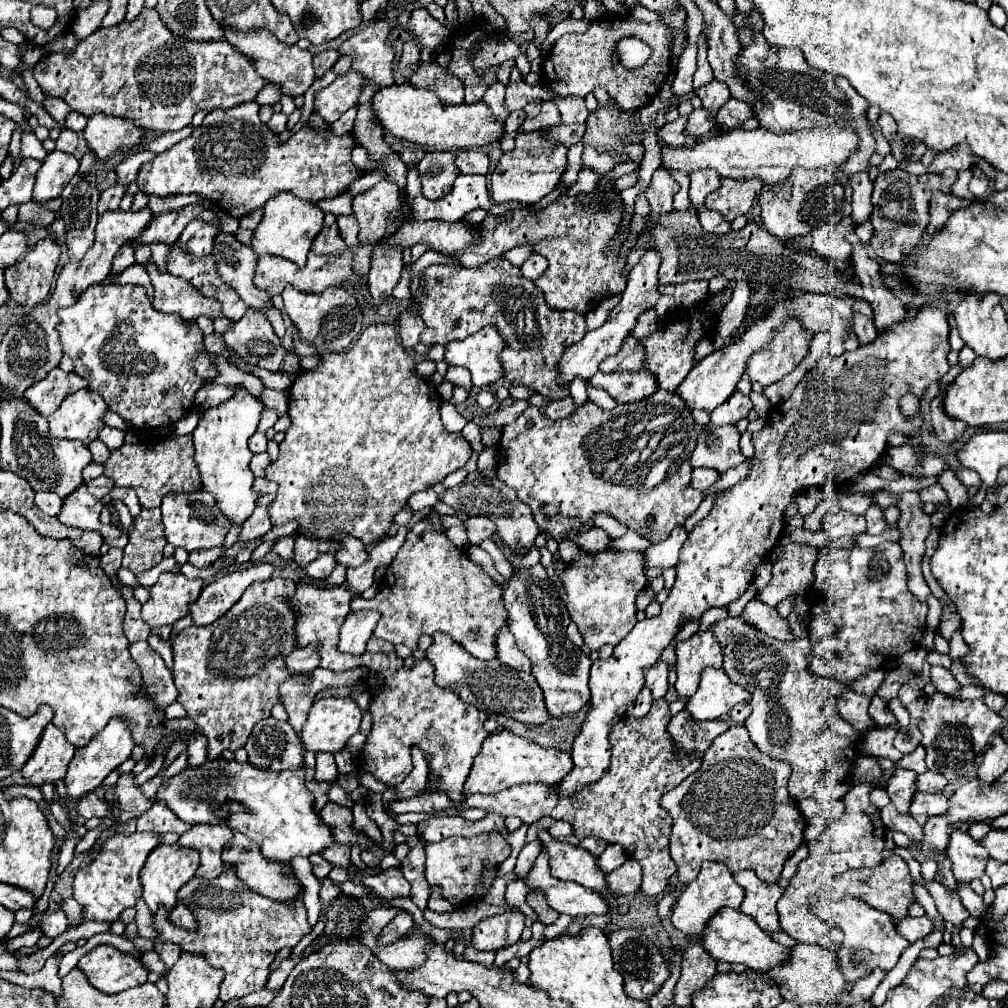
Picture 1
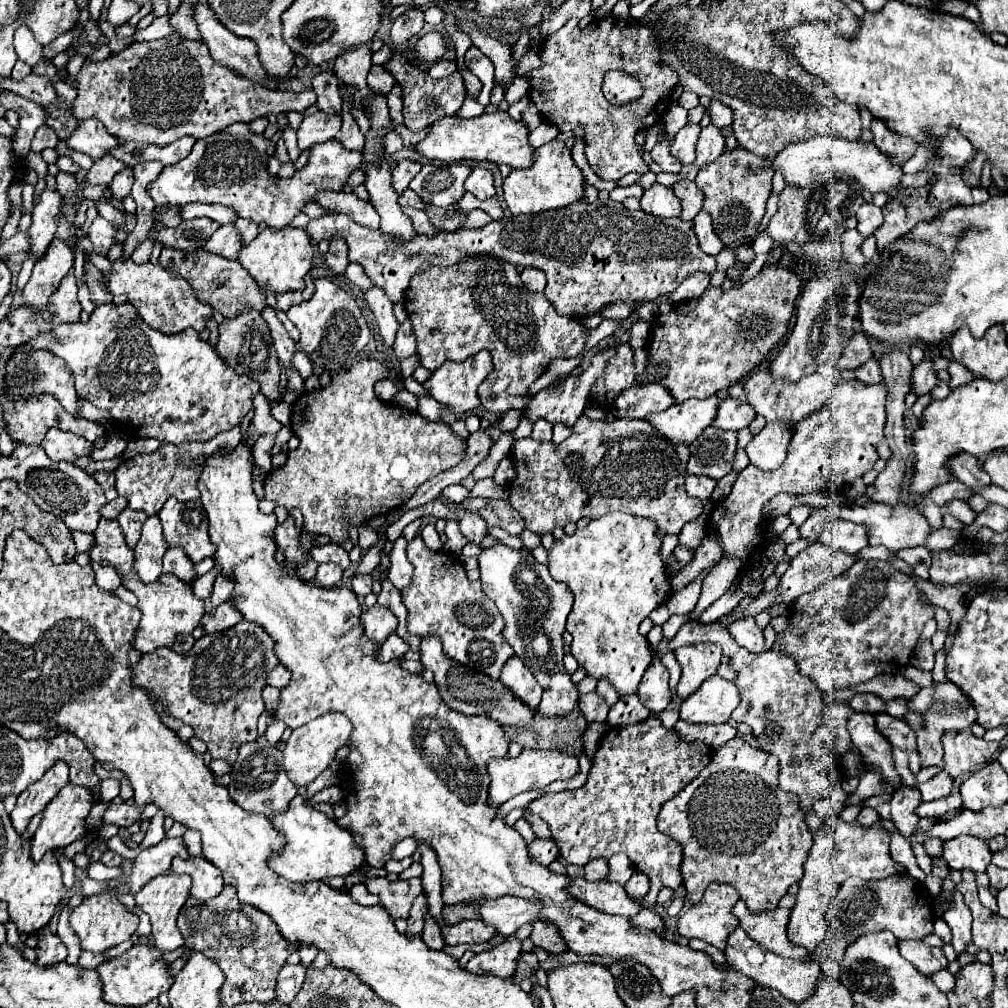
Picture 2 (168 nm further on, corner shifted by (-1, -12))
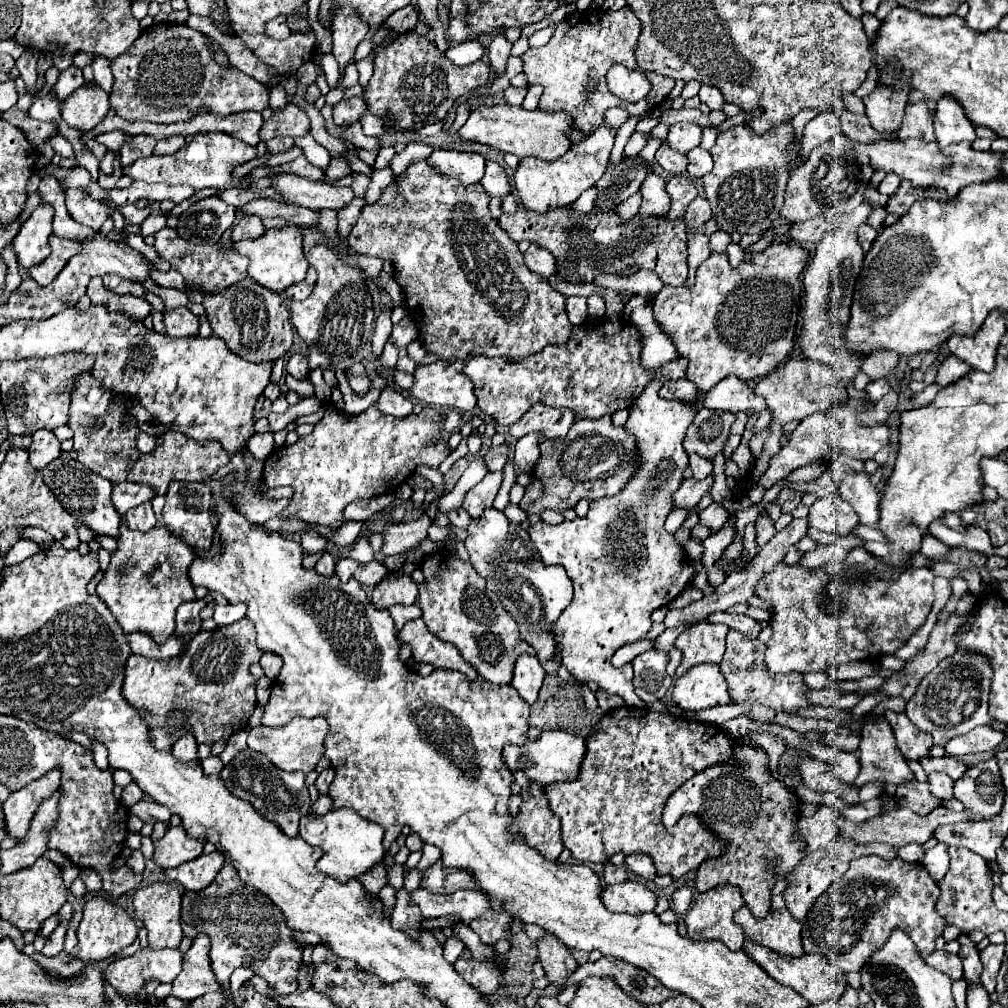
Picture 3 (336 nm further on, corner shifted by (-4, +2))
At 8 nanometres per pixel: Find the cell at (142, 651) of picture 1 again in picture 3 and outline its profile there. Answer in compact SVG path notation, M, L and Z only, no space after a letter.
M188 732L188 734L180 736L180 738L174 742L172 752L174 752L174 756L176 756L178 760L198 760L198 756L196 756L196 738L194 738L194 734Z

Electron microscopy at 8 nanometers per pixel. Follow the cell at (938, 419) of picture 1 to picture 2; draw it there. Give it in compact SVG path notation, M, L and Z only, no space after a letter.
M959 454L959 456L951 458L949 470L955 474L957 480L967 484L973 492L983 492L987 486L991 486L991 478L987 478L987 474L983 474L979 460L973 456Z

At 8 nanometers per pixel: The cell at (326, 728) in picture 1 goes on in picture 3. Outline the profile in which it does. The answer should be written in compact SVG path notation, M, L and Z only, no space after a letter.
M296 716L282 728L266 728L266 726L252 728L248 734L248 748L256 750L256 752L264 752L270 762L274 762L278 768L282 768L286 772L300 770L300 772L308 774L316 768L316 764L324 756L324 738L326 738L328 730L330 730L330 726L328 726L326 716L316 716L310 720Z

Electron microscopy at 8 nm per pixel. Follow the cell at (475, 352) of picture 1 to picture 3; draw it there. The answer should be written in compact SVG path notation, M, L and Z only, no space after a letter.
M468 354L462 360L438 360L426 366L418 366L414 372L414 386L410 394L416 400L434 404L436 408L456 408L460 412L470 412L476 408L474 384L462 372L468 360L474 354Z

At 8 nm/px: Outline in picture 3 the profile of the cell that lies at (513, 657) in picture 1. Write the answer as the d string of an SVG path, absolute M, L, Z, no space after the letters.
M522 654L518 656L516 664L514 664L514 676L512 676L512 686L518 690L518 694L528 700L530 704L538 698L538 690L542 686L546 672L540 666L536 656L530 654Z

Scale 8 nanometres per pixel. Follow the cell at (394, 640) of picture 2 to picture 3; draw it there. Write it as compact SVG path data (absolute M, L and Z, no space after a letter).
M414 604L412 606L392 606L392 608L388 608L388 612L394 618L396 630L402 630L406 622L410 622L410 620L414 620L414 618L418 618L422 614L420 608L414 606Z

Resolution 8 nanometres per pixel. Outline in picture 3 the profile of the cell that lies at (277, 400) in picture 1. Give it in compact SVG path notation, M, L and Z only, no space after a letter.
M166 432L162 436L158 436L158 446L148 452L148 454L140 454L136 464L132 466L132 470L128 472L128 480L130 482L140 482L140 484L148 484L156 496L164 496L166 488L172 480L184 482L184 480L196 480L196 482L204 482L210 480L210 476L224 464L230 462L230 454L222 448L222 444L218 440L190 440L188 436L182 436L180 432Z

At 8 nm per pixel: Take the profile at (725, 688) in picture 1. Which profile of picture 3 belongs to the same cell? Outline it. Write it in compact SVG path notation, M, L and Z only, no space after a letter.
M700 664L676 680L674 704L682 710L704 710L730 702L728 682L718 664Z

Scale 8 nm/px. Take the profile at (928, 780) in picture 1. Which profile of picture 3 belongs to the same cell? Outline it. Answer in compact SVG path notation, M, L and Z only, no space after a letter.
M944 756L944 758L922 758L920 760L920 764L922 764L922 768L928 772L928 774L932 774L932 772L944 772L944 774L948 774L952 780L958 780L964 772L966 772L966 764L962 762L962 760L958 760L958 758L950 758L950 756Z

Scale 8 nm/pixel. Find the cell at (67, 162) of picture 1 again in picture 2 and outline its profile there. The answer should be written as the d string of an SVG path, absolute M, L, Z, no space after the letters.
M45 190L39 196L39 204L33 210L33 224L27 230L27 236L31 240L29 256L33 256L35 260L43 258L47 246L55 236L59 224L59 204L61 204L61 196L57 190Z

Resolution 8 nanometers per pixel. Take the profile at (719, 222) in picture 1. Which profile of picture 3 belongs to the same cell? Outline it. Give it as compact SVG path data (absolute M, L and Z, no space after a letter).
M698 196L696 200L692 200L690 208L688 208L686 214L684 214L684 220L686 220L686 224L688 224L690 228L696 228L698 232L704 234L706 222L712 220L712 210L710 210L708 200L702 198L702 196Z

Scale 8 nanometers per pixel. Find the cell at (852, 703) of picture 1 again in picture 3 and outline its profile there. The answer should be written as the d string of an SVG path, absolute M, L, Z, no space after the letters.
M866 716L864 726L862 726L862 740L860 740L857 751L859 762L861 765L860 776L854 780L854 788L862 788L866 782L874 782L874 780L884 780L888 784L902 784L914 778L912 770L908 768L902 752L898 752L898 744L894 740L894 732L890 732L890 724L886 722L884 716L874 718L874 716Z

